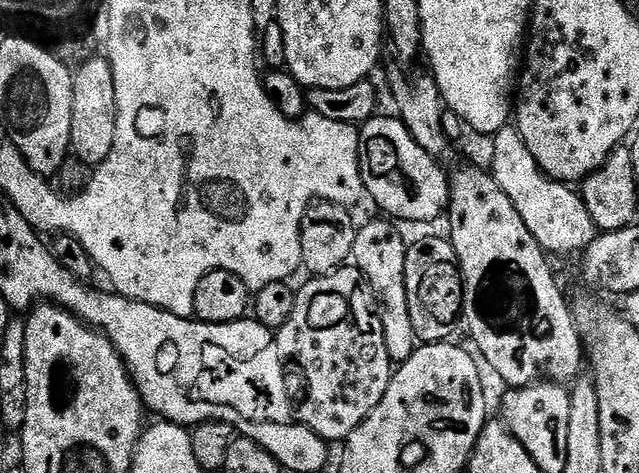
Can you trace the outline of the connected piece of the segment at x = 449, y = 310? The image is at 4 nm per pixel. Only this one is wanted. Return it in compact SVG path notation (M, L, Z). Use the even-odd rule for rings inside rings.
M428 238L408 246L406 291L416 334L424 339L451 338L452 324L461 320L464 307L464 280L451 240Z

